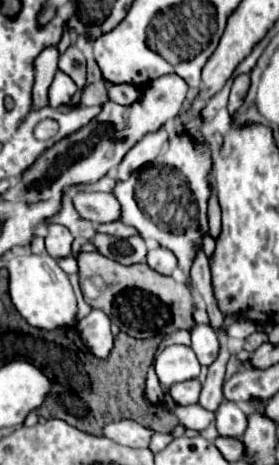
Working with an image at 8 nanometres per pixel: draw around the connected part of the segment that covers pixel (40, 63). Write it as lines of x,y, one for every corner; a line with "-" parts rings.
57,46
43,48
43,52
35,58
35,86
33,86
33,108
47,106
47,90
57,72
59,50

